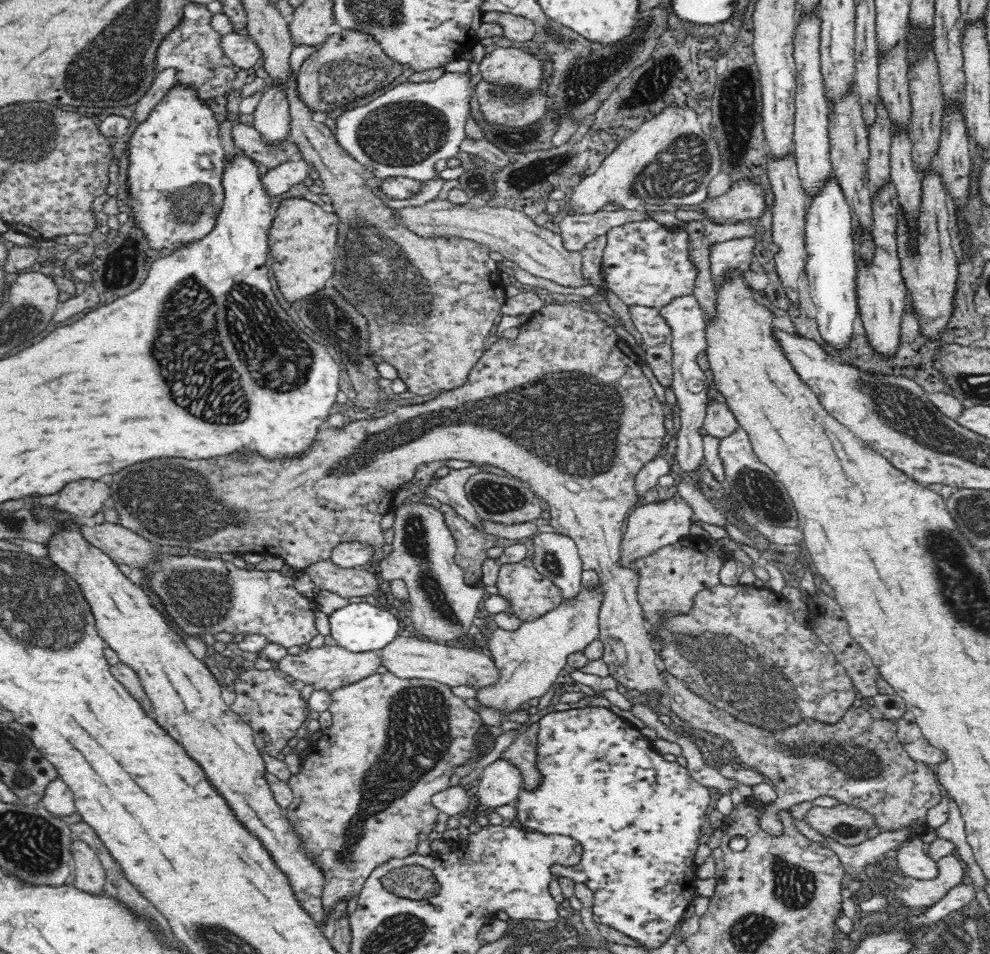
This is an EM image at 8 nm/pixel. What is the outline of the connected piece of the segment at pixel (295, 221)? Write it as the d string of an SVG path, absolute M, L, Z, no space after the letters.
M286 197L280 202L280 206L276 210L276 218L273 219L267 236L271 259L274 260L274 275L286 300L292 302L292 300L304 298L304 296L320 290L324 286L326 278L330 278L334 274L335 262L339 256L339 220L337 214L330 208L314 204L308 198Z

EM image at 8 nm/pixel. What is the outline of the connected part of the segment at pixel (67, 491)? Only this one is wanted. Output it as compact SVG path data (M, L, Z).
M80 480L68 484L55 504L76 517L94 516L103 507L105 500L111 497L110 485L100 480Z

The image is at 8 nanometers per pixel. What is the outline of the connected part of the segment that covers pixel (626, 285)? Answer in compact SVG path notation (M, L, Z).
M650 218L618 226L608 232L602 273L606 286L628 307L652 308L658 311L677 298L695 294L700 267L692 259L690 224L662 225Z

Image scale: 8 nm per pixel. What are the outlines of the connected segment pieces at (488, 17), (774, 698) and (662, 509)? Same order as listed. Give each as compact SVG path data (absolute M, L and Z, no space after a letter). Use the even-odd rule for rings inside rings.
M485 12L483 16L484 23L495 22L502 27L503 40L510 42L526 42L534 36L536 24L533 20L524 16L516 16L510 12Z
M752 581L749 585L738 584L735 586L726 586L720 583L696 593L692 606L688 608L688 612L658 610L660 618L656 618L656 622L654 623L647 623L646 621L646 626L663 669L674 678L678 678L686 684L691 692L703 697L708 703L726 710L726 712L734 715L734 717L737 717L746 723L766 728L769 728L769 726L772 728L778 726L786 727L792 724L797 724L808 718L832 725L833 723L839 722L844 717L848 708L853 706L853 701L858 694L855 691L855 687L852 685L847 671L844 669L844 666L842 666L842 663L839 662L837 655L825 642L822 642L822 640L819 639L815 631L810 627L798 623L794 619L794 613L790 606L788 599L782 594L776 594L771 589L764 586L755 587Z
M680 496L659 503L640 503L627 515L621 532L620 558L616 565L624 569L635 568L635 562L654 554L668 545L678 543L690 536L690 526L694 518L693 508Z

